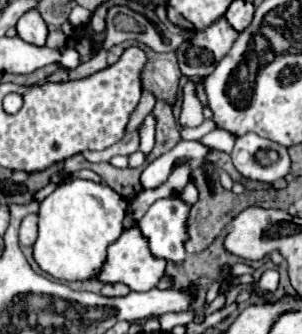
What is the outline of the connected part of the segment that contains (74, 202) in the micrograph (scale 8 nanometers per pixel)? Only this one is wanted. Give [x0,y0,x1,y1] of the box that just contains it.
[33,180,127,280]

